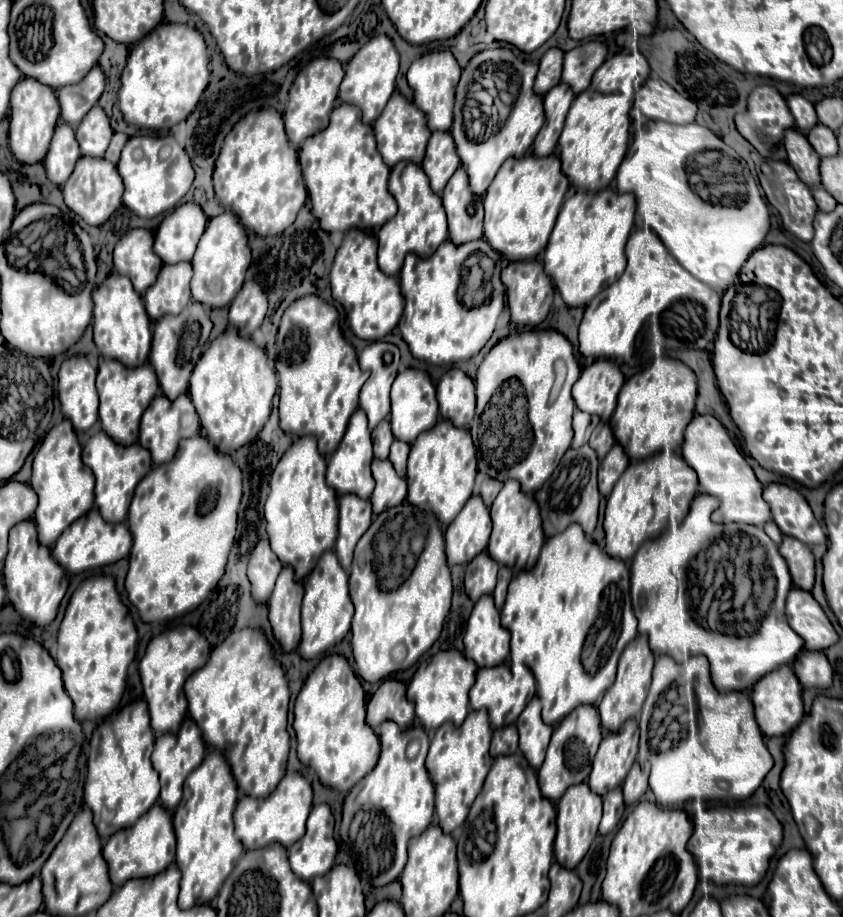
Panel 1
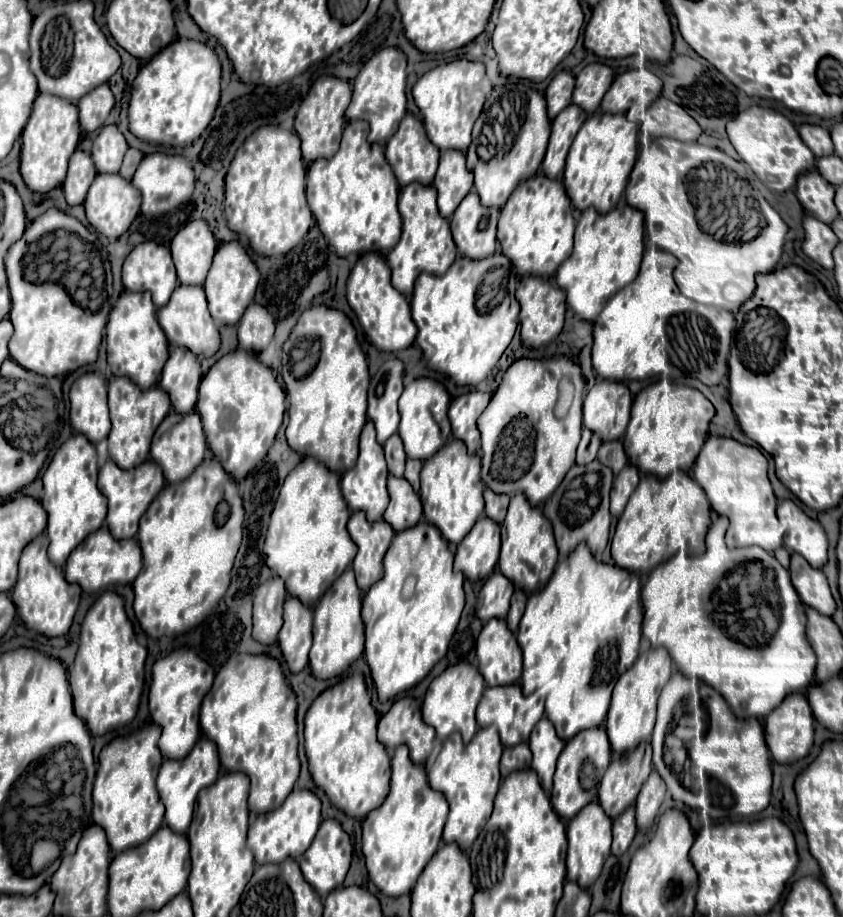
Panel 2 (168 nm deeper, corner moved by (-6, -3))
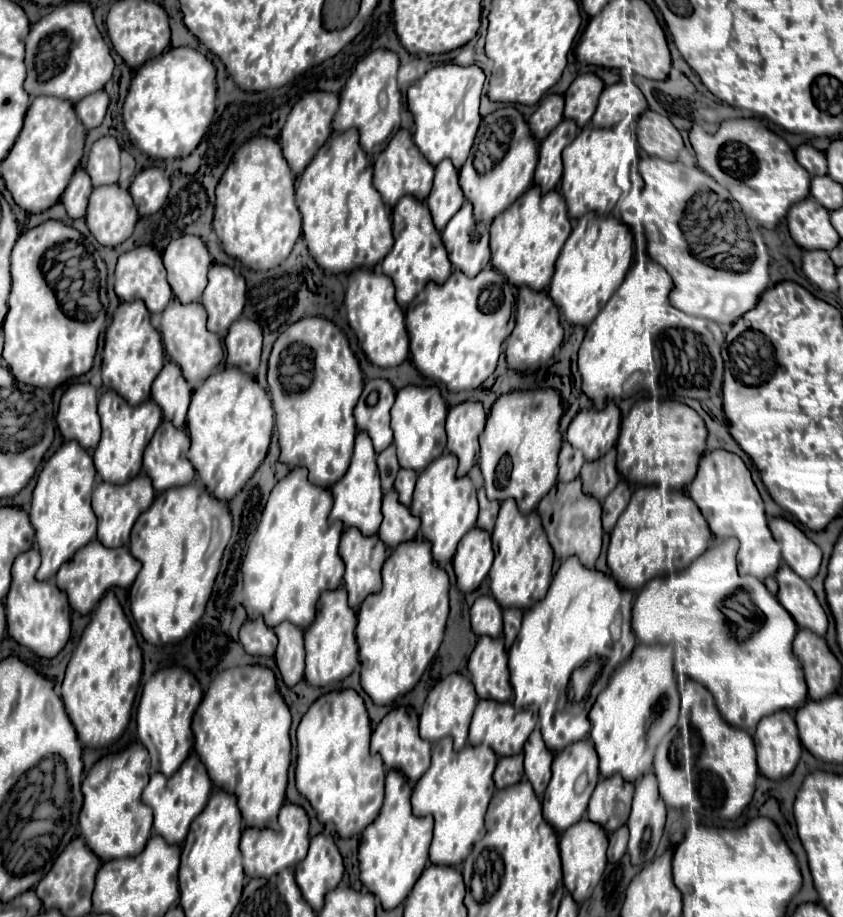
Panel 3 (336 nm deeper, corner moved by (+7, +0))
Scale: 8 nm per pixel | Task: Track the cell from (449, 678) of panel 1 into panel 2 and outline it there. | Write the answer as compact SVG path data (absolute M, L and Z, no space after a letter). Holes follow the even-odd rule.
M458 663L454 667L448 667L440 677L436 677L430 683L428 693L424 697L424 705L422 705L422 715L424 715L426 723L430 723L436 729L438 741L444 741L448 735L458 731L462 735L464 743L470 743L470 739L478 731L476 707L482 699L484 689L486 689L486 681L482 679L480 671L468 663Z

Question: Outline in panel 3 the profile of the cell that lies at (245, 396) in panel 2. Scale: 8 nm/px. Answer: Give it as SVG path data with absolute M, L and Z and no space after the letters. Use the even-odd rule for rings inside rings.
M225 366L205 378L191 394L185 424L191 436L189 460L193 460L199 482L219 500L231 500L263 462L271 442L273 422L271 400L253 376L239 368Z

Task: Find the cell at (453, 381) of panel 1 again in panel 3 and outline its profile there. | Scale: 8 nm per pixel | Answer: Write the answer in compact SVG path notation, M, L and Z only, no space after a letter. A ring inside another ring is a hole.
M461 402L457 406L451 406L447 410L447 422L445 422L445 430L447 430L447 450L451 454L455 454L459 458L459 472L469 474L471 466L477 464L477 436L481 432L481 428L485 426L485 410L481 406L481 402Z

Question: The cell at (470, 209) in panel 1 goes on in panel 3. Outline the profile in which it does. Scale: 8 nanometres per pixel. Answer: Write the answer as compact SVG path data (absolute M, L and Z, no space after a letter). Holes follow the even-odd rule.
M469 200L463 202L441 236L451 264L465 276L475 276L481 268L489 266L489 230L473 218L473 204Z

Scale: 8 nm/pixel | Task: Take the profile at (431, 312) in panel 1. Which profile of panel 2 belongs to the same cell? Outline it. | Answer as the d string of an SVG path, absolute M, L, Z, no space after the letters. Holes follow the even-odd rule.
M496 253L482 261L458 257L448 273L422 273L416 281L412 297L412 319L418 325L416 343L422 349L428 367L448 375L460 387L476 387L480 381L484 381L498 365L502 353L516 333L520 307L492 311L492 315L478 315L476 311L476 291L482 285L486 273L510 265L510 259L502 253Z

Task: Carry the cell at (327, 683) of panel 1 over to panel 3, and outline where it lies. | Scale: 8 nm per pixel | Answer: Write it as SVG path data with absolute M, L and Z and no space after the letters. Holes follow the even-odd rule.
M355 690L327 692L303 714L297 728L297 790L311 802L317 818L333 822L339 836L359 836L383 804L385 764L369 752L371 724L363 698Z

